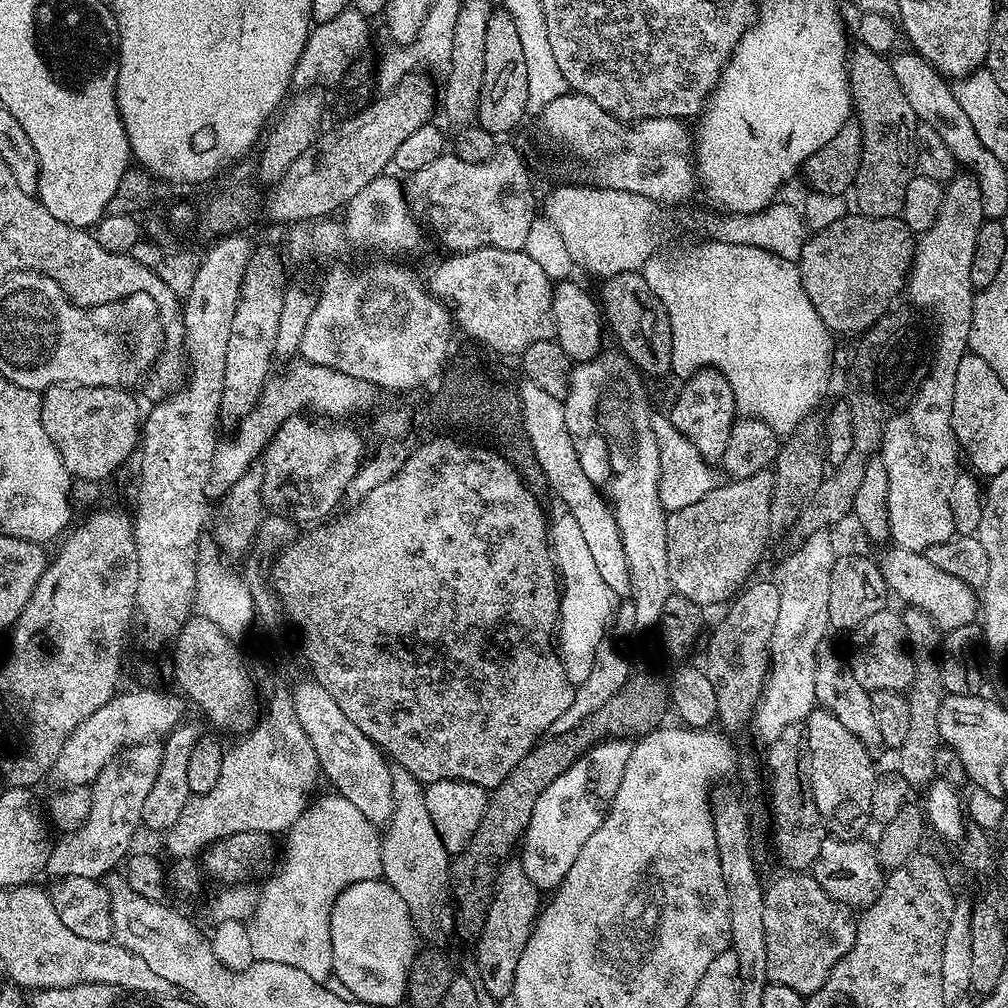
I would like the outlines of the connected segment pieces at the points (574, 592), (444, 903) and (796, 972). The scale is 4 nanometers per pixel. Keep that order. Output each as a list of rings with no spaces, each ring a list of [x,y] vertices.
[[[567,510],[561,511],[561,516],[551,521],[550,547],[554,563],[558,569],[558,580],[562,585],[560,594],[560,622],[558,625],[558,655],[564,664],[566,678],[574,686],[579,686],[590,678],[590,670],[594,670],[594,658],[601,644],[605,643],[604,636],[614,624],[618,607],[618,598],[606,581],[598,575],[594,558],[572,515]]]
[[[396,770],[392,773],[392,797],[394,806],[392,816],[382,832],[380,849],[382,850],[382,876],[406,902],[406,910],[412,915],[412,925],[417,933],[428,940],[444,940],[454,932],[454,905],[450,899],[450,853],[438,838],[434,822],[430,822],[430,810],[426,810],[424,788],[408,772]]]
[[[784,874],[764,889],[763,925],[766,970],[773,984],[790,986],[807,998],[830,978],[834,966],[856,941],[857,917],[853,909],[830,898],[810,874]]]

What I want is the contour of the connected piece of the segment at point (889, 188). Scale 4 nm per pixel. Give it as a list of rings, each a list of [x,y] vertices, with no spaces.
[[[856,42],[851,45],[848,54],[848,89],[852,95],[854,116],[862,130],[862,162],[854,185],[856,192],[855,211],[862,216],[886,218],[900,216],[902,202],[906,198],[906,186],[914,175],[914,133],[917,126],[916,115],[898,86],[898,78],[887,55],[870,50],[865,44]]]

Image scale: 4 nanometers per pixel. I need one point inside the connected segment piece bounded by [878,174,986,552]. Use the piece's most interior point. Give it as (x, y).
(919, 449)

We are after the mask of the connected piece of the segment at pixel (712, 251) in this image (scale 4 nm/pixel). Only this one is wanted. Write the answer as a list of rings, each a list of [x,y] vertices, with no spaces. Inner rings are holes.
[[[705,239],[704,244],[692,244],[689,248],[676,248],[673,252],[657,251],[648,257],[642,265],[642,274],[646,278],[646,286],[654,290],[654,294],[662,302],[666,314],[670,318],[670,334],[672,335],[672,371],[673,377],[687,378],[702,368],[715,368],[730,382],[730,390],[734,390],[734,402],[737,413],[741,417],[761,420],[775,430],[777,436],[784,438],[793,432],[802,421],[813,415],[812,407],[820,400],[824,387],[828,384],[828,371],[832,368],[833,333],[829,332],[822,318],[818,318],[818,310],[806,298],[806,290],[802,286],[800,269],[797,261],[778,258],[778,254],[770,254],[766,250],[758,250],[754,246],[734,246],[730,242],[718,242]]]

